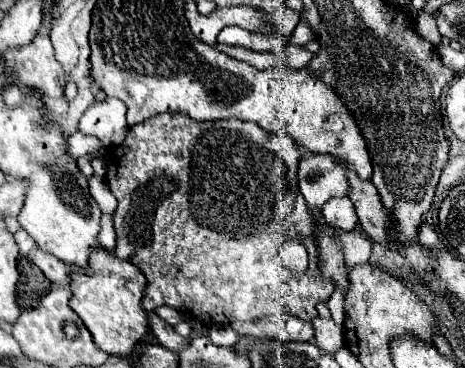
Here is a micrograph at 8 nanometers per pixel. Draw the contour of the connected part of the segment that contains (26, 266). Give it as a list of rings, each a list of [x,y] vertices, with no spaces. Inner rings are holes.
[[[22,256],[18,260],[18,270],[20,270],[20,280],[18,280],[18,306],[22,310],[28,308],[36,308],[38,300],[42,300],[42,296],[46,296],[52,290],[52,284],[42,276],[42,272],[38,272],[36,266],[32,266],[32,260],[28,256]]]

